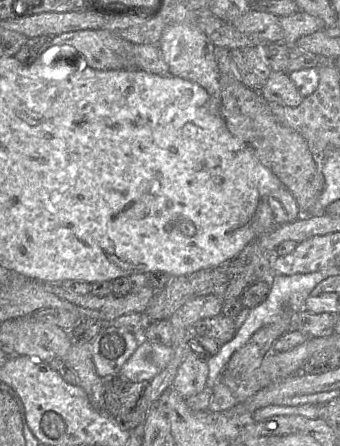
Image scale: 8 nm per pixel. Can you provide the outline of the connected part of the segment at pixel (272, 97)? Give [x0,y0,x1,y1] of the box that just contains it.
[259,72,304,107]

